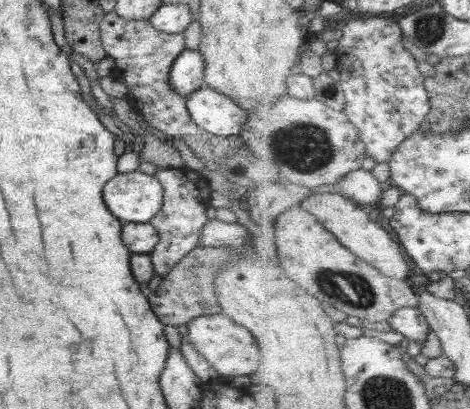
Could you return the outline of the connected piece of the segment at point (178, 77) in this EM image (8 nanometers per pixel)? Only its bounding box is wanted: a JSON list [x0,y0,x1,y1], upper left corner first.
[169,49,205,97]

